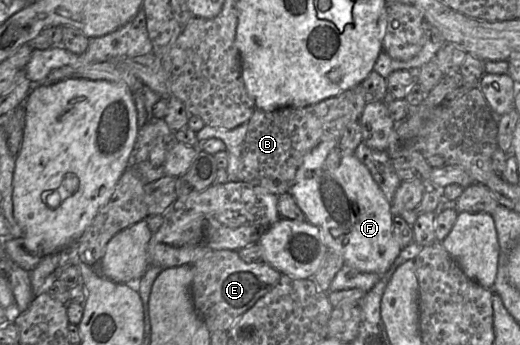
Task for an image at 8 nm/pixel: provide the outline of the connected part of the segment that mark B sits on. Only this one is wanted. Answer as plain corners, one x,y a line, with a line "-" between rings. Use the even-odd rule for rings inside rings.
360,83
335,97
306,107
284,107
269,112
256,108
248,120
242,144
240,182
263,188
276,196
289,192
304,157
322,142
339,141
345,127
359,121
365,105

